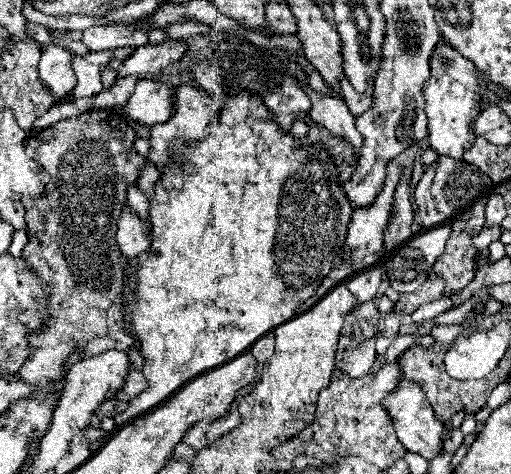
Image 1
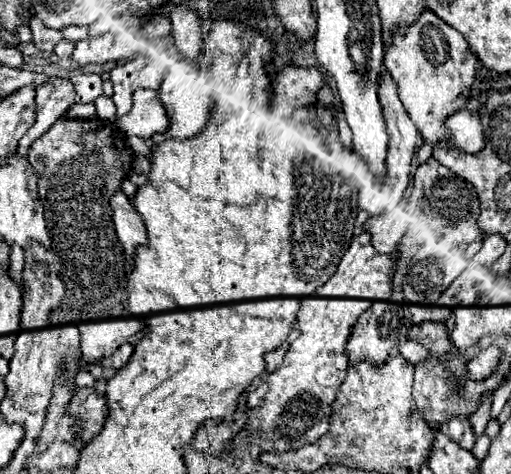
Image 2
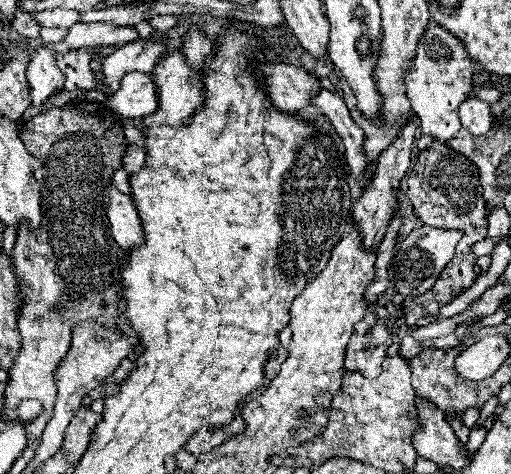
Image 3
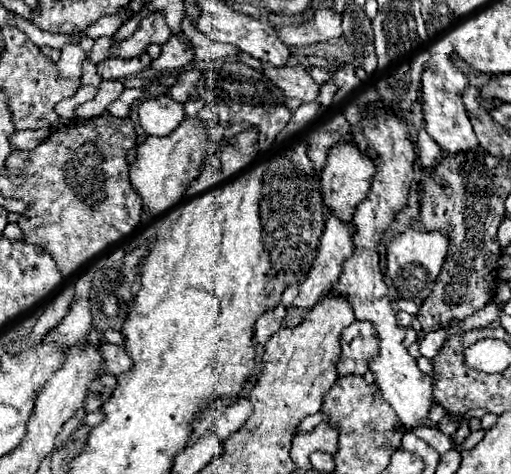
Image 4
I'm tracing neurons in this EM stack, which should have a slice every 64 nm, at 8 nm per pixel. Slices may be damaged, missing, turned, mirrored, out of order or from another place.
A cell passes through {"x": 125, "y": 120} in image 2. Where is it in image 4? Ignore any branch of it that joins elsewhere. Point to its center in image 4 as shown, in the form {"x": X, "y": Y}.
{"x": 158, "y": 117}

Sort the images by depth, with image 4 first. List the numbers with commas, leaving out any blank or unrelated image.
4, 1, 3, 2

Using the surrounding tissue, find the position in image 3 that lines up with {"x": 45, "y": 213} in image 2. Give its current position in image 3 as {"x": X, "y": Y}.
{"x": 41, "y": 204}

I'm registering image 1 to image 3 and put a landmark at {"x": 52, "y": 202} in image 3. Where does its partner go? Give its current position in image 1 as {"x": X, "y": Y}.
{"x": 59, "y": 216}

